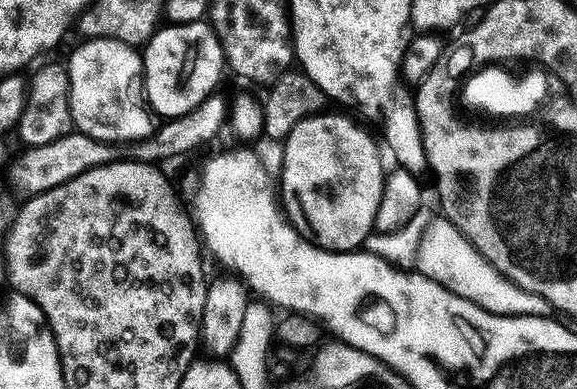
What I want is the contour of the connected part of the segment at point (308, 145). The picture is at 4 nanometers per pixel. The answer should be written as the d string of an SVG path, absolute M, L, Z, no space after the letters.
M325 113L306 115L291 128L290 134L284 139L281 178L279 174L279 201L285 217L308 242L314 242L322 250L353 252L364 247L365 238L374 233L376 210L383 196L387 167L381 163L382 147L378 139L373 139L360 126L362 123L356 117L353 119L345 114Z

